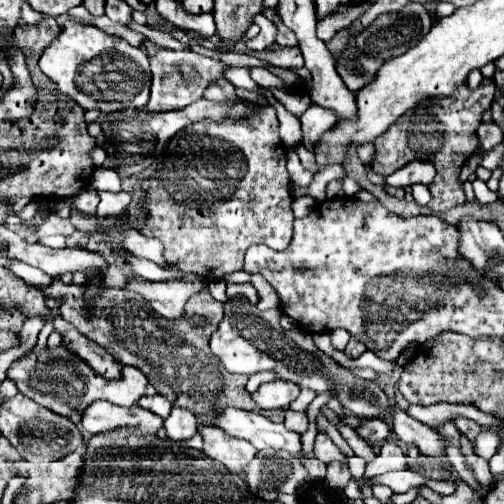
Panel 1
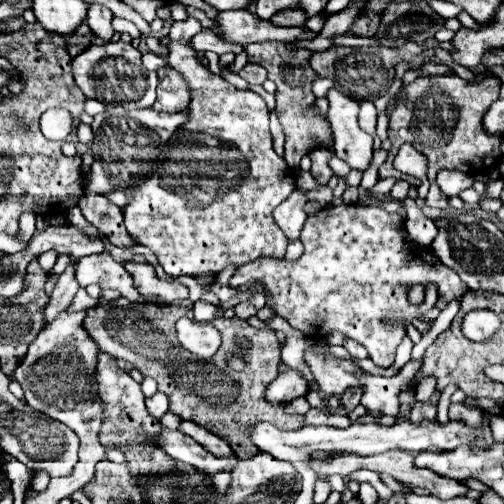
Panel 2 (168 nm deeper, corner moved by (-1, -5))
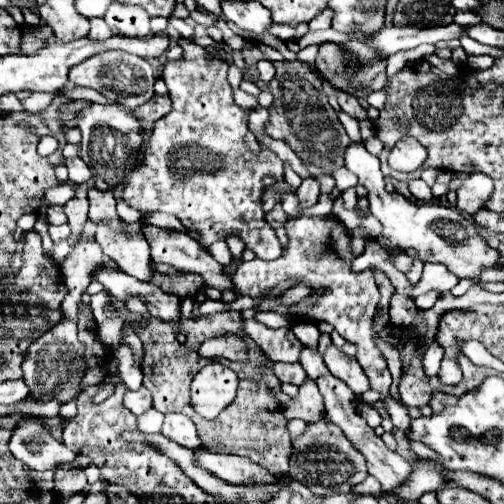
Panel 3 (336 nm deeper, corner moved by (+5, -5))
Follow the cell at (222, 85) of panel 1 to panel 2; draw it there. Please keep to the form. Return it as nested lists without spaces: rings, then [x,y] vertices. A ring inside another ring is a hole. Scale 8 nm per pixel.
[[[189,16],[183,22],[173,22],[169,34],[169,56],[167,64],[175,68],[187,86],[191,88],[191,104],[189,104],[189,120],[183,122],[171,142],[167,144],[167,158],[159,164],[151,180],[133,188],[129,202],[125,206],[125,226],[139,244],[149,246],[163,270],[177,276],[195,276],[203,272],[221,272],[229,264],[247,264],[261,256],[283,258],[287,248],[287,236],[273,222],[271,212],[295,190],[295,172],[287,172],[287,164],[273,150],[273,140],[269,132],[269,110],[265,100],[255,92],[239,90],[221,76],[209,72],[199,64],[197,52],[191,46],[191,38],[201,32],[199,20]],[[191,136],[211,136],[225,144],[203,144],[190,140]]]

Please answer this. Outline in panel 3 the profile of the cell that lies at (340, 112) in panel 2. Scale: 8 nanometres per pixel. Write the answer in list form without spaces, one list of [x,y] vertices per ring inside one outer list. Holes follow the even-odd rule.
[[[349,142],[345,150],[345,168],[357,174],[359,184],[369,190],[369,206],[373,216],[383,224],[383,234],[379,238],[381,246],[399,246],[403,250],[415,248],[423,262],[439,262],[449,268],[457,278],[477,278],[483,270],[501,268],[499,250],[491,248],[485,238],[473,230],[473,222],[469,222],[461,212],[453,212],[445,206],[437,204],[415,204],[403,198],[401,194],[389,194],[383,184],[383,174],[379,170],[379,158],[371,156],[363,142]]]

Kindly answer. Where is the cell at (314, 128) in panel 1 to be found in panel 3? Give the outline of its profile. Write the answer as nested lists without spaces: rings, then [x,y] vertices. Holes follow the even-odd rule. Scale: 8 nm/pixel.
[[[305,178],[305,180],[301,182],[301,186],[297,188],[295,194],[299,196],[301,206],[303,206],[303,208],[309,208],[309,206],[313,206],[313,204],[317,202],[317,198],[319,198],[319,182],[317,182],[315,178]]]

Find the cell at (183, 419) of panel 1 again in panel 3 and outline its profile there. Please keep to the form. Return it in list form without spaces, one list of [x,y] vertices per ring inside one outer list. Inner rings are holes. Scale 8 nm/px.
[[[151,408],[149,412],[145,412],[145,416],[137,416],[139,422],[139,430],[145,434],[155,434],[161,430],[163,426],[163,414],[157,412],[155,408]]]

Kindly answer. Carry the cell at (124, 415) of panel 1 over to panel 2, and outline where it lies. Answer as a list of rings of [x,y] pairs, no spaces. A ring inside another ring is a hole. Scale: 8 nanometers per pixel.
[[[163,428],[163,432],[155,440],[171,458],[191,464],[193,470],[197,470],[205,476],[215,476],[217,472],[233,472],[235,464],[239,462],[237,456],[231,456],[231,458],[211,456],[205,448],[201,448],[201,444],[197,444],[193,438],[181,434],[177,430]]]

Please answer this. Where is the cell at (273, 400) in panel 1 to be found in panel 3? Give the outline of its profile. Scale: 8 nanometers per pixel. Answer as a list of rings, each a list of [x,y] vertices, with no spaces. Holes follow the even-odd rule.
[[[275,362],[273,364],[273,370],[277,372],[277,378],[281,384],[295,384],[295,386],[301,386],[307,376],[305,376],[305,370],[301,368],[301,364],[281,364],[281,362]]]

